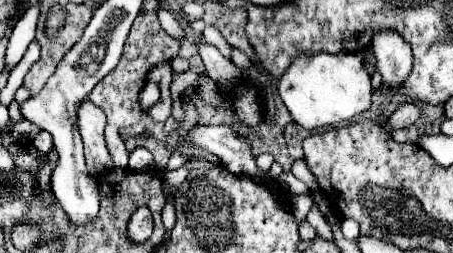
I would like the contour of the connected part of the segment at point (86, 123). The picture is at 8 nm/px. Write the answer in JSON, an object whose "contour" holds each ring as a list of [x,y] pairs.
{"contour":[[[87,100],[77,110],[77,124],[85,144],[85,160],[87,160],[89,174],[99,178],[101,174],[107,174],[107,170],[115,168],[109,148],[105,144],[105,136],[103,136],[105,114],[103,110],[99,110]]]}

